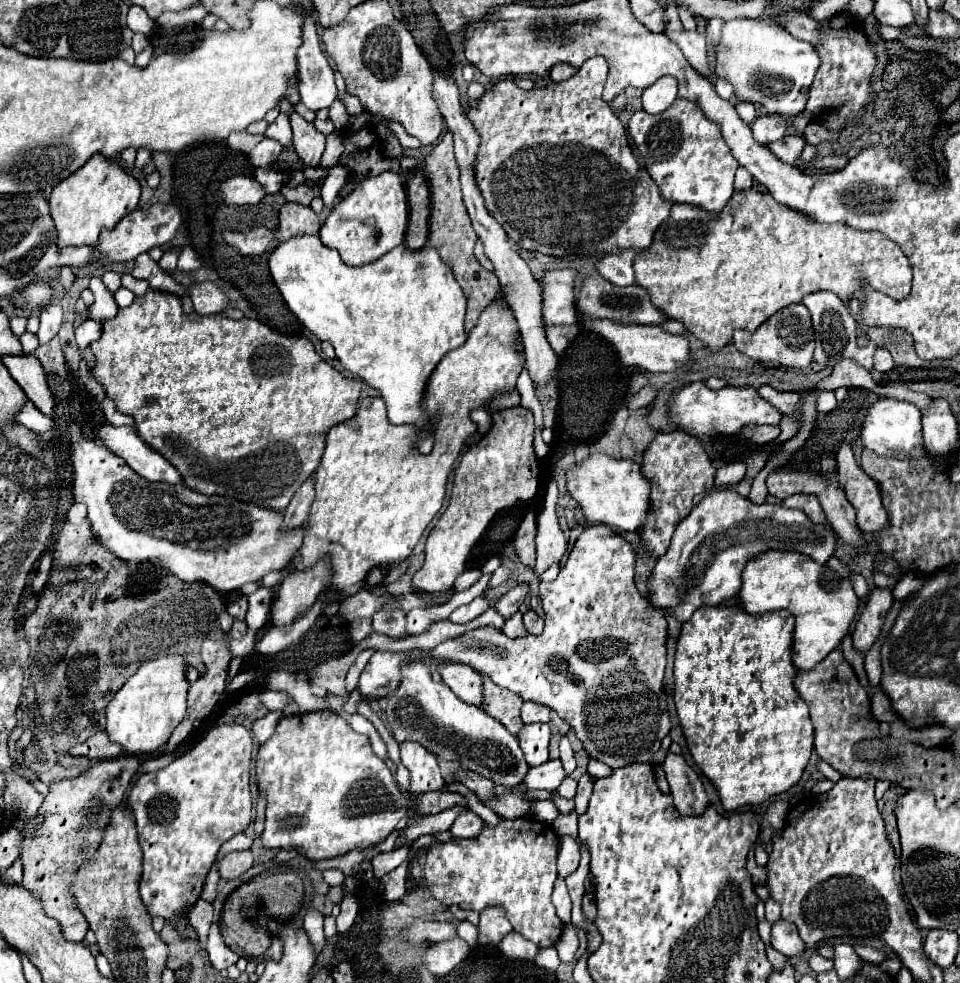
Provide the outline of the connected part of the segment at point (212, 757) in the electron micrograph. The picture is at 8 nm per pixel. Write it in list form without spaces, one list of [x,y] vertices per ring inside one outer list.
[[[238,723],[216,725],[204,739],[182,757],[174,759],[168,767],[140,775],[128,795],[128,809],[134,815],[138,829],[138,843],[144,853],[144,873],[140,881],[140,895],[150,911],[166,921],[184,919],[198,901],[206,875],[216,861],[220,847],[234,835],[246,831],[252,821],[252,797],[250,797],[250,757],[252,735]]]

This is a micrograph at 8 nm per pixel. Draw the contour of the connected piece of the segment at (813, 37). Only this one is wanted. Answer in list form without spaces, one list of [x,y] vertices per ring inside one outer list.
[[[782,11],[776,17],[796,39],[802,39],[808,43],[818,43],[818,33],[816,33],[818,21],[816,19],[796,13],[796,11]]]

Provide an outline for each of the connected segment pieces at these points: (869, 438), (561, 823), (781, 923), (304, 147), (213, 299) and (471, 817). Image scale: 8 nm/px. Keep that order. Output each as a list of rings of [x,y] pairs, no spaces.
[[[878,399],[876,403],[870,405],[866,419],[862,423],[862,431],[860,431],[862,443],[864,443],[864,447],[876,451],[882,457],[888,457],[888,455],[898,457],[898,459],[910,457],[912,449],[924,447],[920,419],[922,419],[920,409],[912,403],[904,403],[904,401],[896,401],[896,399]]]
[[[570,813],[570,815],[560,815],[554,823],[552,823],[554,831],[558,831],[558,835],[570,835],[576,839],[578,835],[578,815]]]
[[[778,919],[772,925],[772,941],[770,945],[780,951],[784,957],[798,957],[806,951],[806,945],[802,943],[798,929],[794,927],[794,923],[786,921],[786,919]]]
[[[298,113],[290,115],[292,131],[294,131],[294,149],[298,157],[308,167],[318,167],[320,157],[324,153],[324,135],[314,129],[312,123],[302,119]]]
[[[204,281],[198,283],[194,287],[188,289],[188,295],[194,303],[194,309],[200,315],[214,315],[214,313],[222,313],[224,309],[230,307],[230,299],[224,295],[224,291],[212,283],[212,281]]]
[[[464,811],[456,817],[452,827],[448,829],[454,837],[476,837],[482,829],[484,821],[474,811]]]

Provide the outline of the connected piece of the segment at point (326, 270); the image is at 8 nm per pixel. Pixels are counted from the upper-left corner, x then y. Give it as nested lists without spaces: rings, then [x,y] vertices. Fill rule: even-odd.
[[[292,237],[276,247],[268,259],[272,279],[280,289],[290,311],[320,339],[330,341],[336,349],[338,361],[346,371],[364,379],[374,387],[388,407],[388,419],[394,425],[414,425],[420,429],[414,447],[418,453],[430,453],[434,439],[432,427],[438,413],[426,413],[422,399],[426,385],[440,359],[454,347],[460,347],[468,335],[464,331],[466,295],[456,283],[452,271],[442,263],[434,247],[424,245],[418,251],[410,251],[406,245],[398,245],[394,251],[382,255],[374,263],[350,267],[344,265],[338,251],[326,247],[320,237]]]

